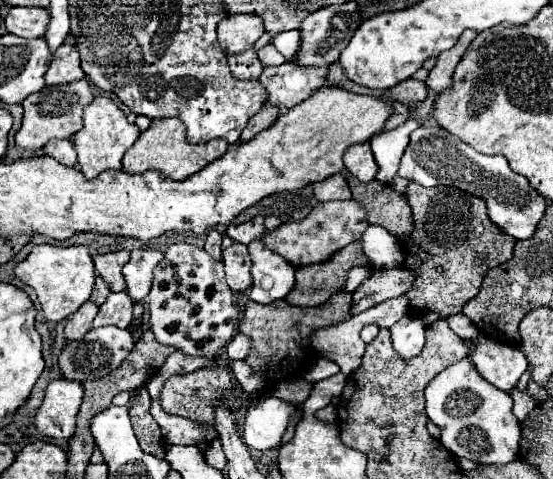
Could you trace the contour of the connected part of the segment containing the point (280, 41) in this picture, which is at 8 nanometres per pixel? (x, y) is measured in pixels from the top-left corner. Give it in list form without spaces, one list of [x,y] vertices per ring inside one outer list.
[[[286,31],[286,33],[278,33],[278,37],[274,37],[272,43],[288,61],[292,61],[298,53],[300,37],[298,37],[298,31]]]

